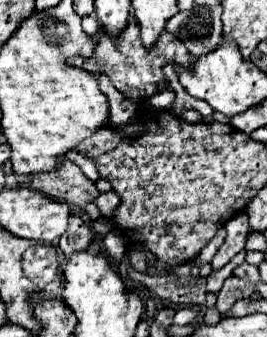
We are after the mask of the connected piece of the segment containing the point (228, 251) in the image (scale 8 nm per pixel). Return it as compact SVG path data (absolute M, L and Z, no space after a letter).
M243 211L239 215L235 215L233 219L227 221L225 229L227 229L227 237L211 261L213 269L221 269L231 257L235 257L245 247L245 239L247 239L247 233L250 230L247 213Z

